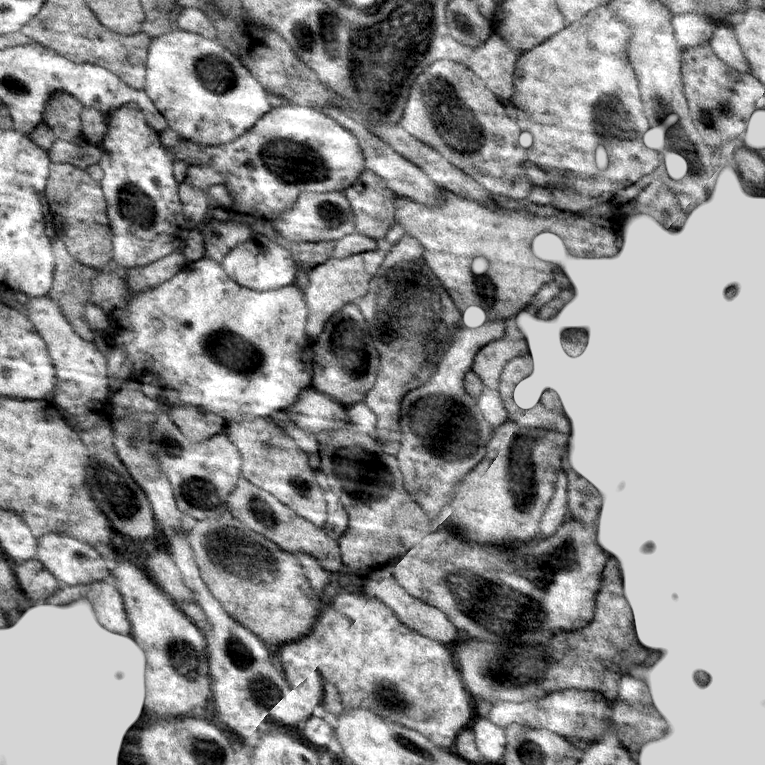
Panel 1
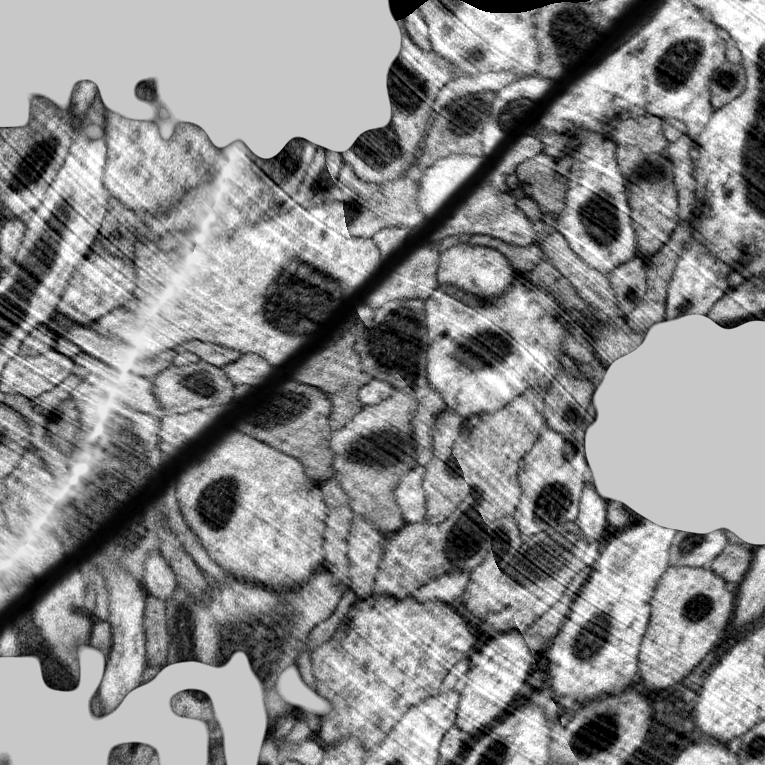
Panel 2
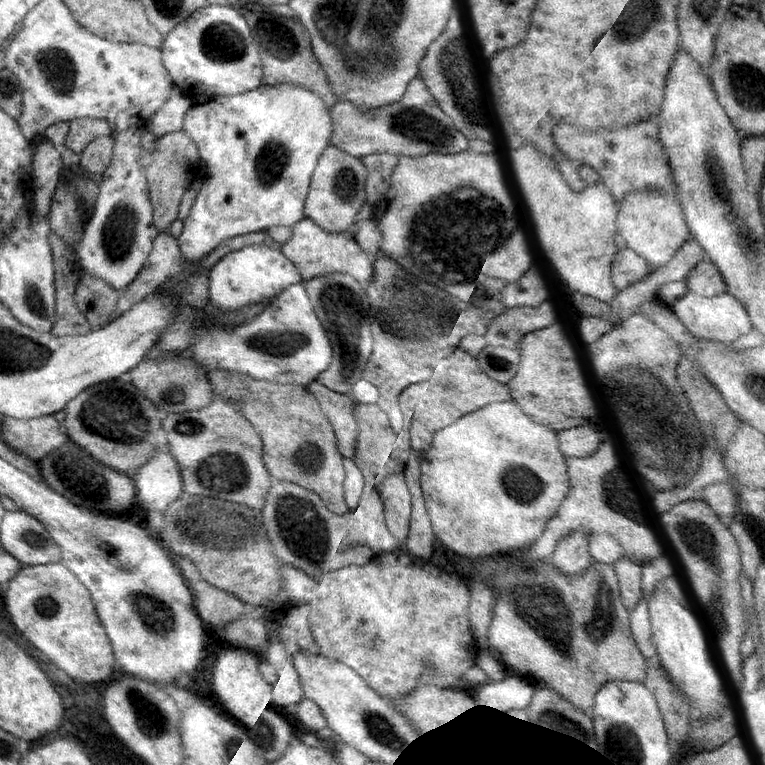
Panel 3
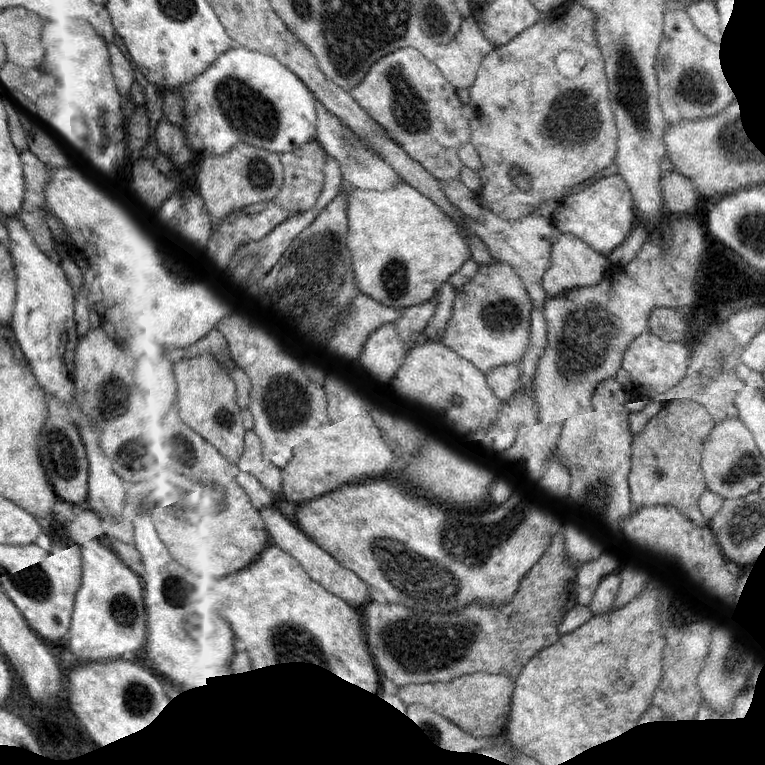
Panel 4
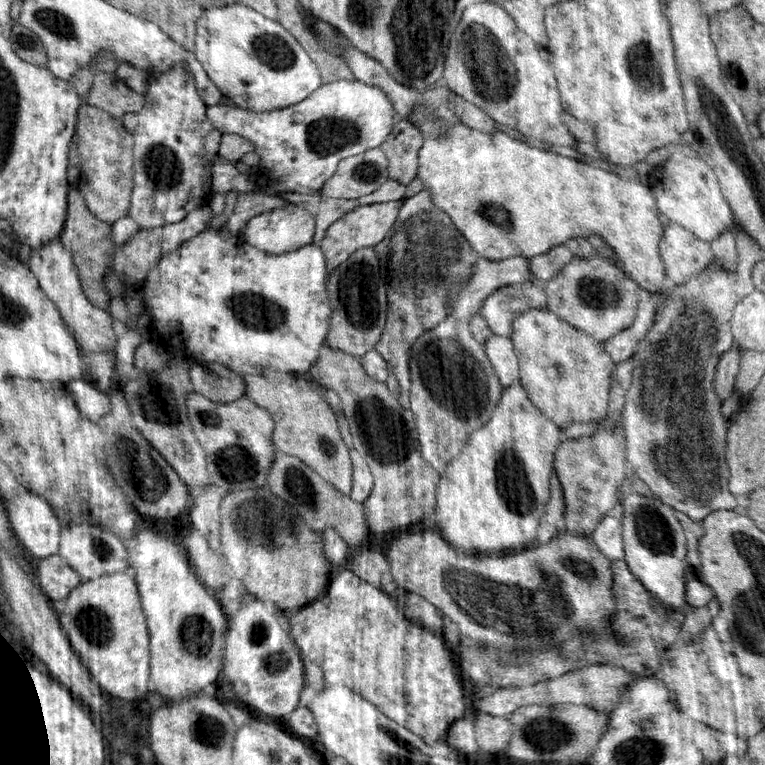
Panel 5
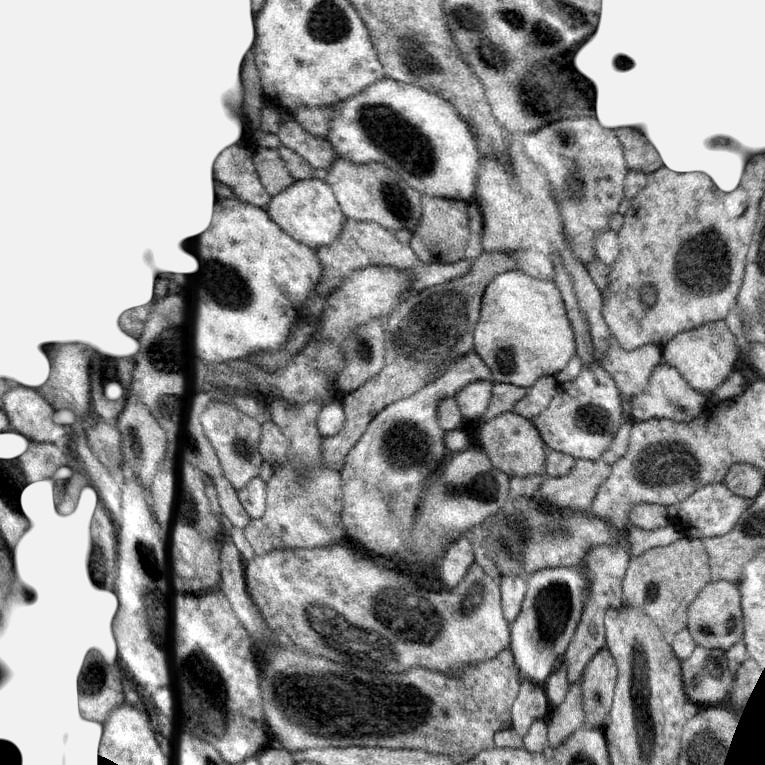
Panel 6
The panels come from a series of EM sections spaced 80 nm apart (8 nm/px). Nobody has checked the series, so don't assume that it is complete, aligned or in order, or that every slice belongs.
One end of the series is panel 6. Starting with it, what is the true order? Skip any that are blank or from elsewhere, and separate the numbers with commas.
6, 4, 1, 5, 2, 3

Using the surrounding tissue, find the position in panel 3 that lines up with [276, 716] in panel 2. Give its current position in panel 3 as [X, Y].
[525, 663]

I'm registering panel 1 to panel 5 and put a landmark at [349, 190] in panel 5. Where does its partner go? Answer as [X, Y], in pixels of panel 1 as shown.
[320, 233]

